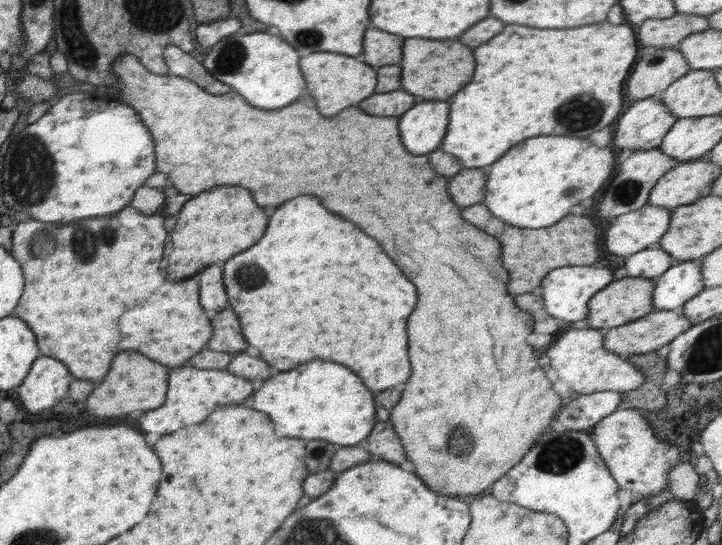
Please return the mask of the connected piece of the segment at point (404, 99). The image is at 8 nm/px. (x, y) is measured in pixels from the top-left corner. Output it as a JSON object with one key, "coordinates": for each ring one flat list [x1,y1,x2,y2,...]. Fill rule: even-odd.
{"coordinates":[[394,90,386,94,374,94,360,104,360,108,374,116,402,116,416,104,416,98,404,90]]}

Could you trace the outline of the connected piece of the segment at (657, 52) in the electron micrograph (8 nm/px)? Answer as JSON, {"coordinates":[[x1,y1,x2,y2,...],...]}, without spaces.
{"coordinates":[[678,48,640,49,640,60,634,66,634,74,628,80,630,100,641,101,644,98,658,96,670,83,678,80,690,71,690,65]]}

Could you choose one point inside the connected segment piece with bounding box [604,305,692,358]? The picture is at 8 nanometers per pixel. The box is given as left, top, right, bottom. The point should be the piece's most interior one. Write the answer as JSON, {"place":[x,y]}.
{"place":[647,334]}

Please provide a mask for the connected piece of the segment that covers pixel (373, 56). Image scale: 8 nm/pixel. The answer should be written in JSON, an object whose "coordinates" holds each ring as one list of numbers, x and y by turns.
{"coordinates":[[370,28,364,36,364,60,376,68,398,64,402,60,402,44,404,38,398,38,398,34,386,34]]}

